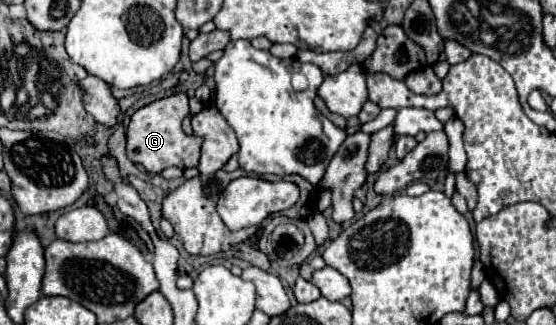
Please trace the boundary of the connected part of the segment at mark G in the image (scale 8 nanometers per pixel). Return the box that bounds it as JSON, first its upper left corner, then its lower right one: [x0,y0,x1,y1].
[127,94,201,174]

